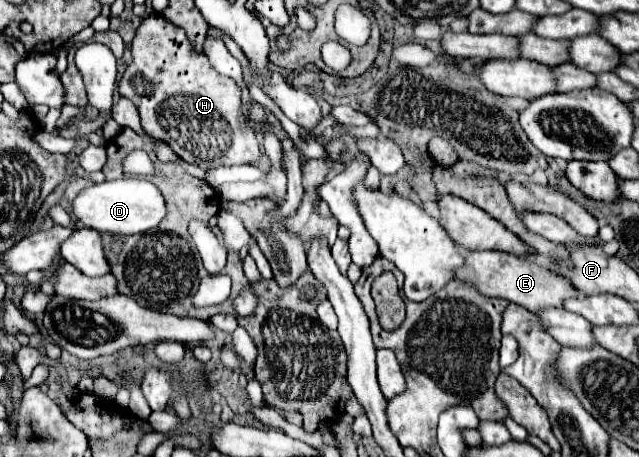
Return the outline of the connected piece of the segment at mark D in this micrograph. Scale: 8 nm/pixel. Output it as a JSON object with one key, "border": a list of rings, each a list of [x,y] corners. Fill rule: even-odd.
{"border":[[[122,178],[112,182],[102,182],[88,186],[72,200],[72,212],[82,226],[94,228],[98,232],[110,232],[114,236],[140,234],[156,228],[166,216],[166,206],[160,190],[142,178]]]}

